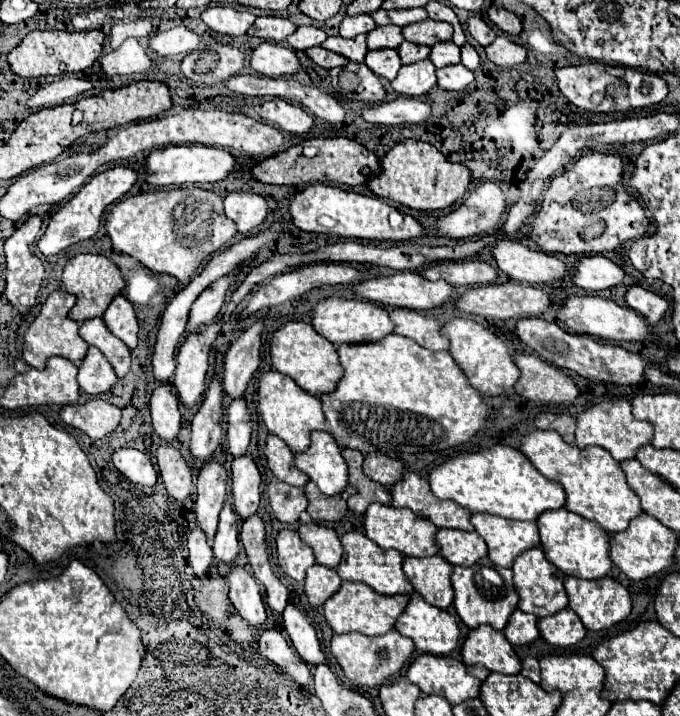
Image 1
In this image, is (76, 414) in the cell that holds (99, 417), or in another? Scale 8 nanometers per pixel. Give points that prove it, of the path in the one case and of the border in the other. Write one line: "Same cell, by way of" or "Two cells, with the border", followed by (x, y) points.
Same cell, by way of (88, 413)

